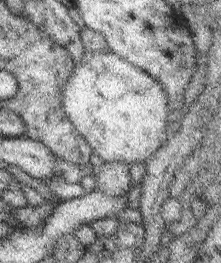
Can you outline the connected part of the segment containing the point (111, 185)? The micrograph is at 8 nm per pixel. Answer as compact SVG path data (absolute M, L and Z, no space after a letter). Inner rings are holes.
M117 161L104 162L96 173L95 187L109 196L125 195L133 186L129 175L130 166Z

